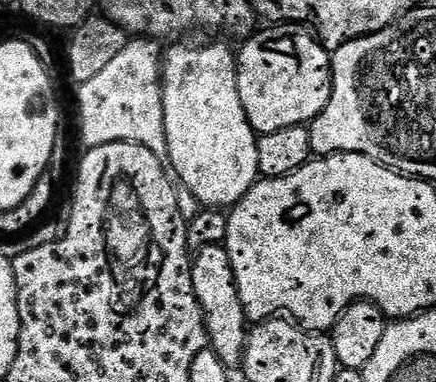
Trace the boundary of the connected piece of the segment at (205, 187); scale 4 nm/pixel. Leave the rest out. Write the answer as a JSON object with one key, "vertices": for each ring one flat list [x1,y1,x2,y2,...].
{"vertices":[[172,46,163,55,163,95,165,136,168,141,167,161,176,169,175,177,200,201,204,208,231,208,250,192,260,178,258,137,246,120,238,96,236,60,238,54,228,46]]}

